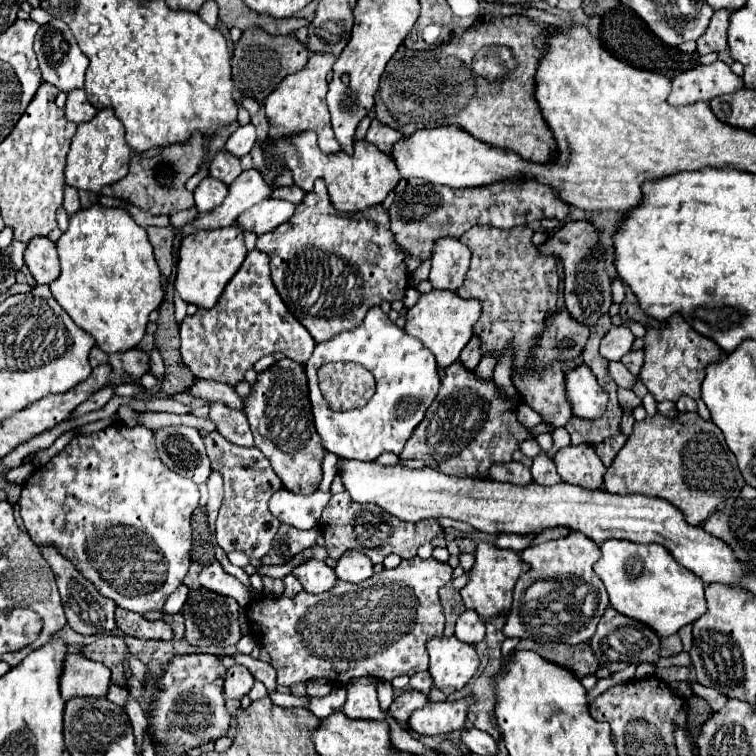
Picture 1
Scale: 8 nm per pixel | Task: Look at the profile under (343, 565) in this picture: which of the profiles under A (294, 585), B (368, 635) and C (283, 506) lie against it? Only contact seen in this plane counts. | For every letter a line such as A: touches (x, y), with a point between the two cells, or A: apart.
A: apart
B: touches (356, 582)
C: apart

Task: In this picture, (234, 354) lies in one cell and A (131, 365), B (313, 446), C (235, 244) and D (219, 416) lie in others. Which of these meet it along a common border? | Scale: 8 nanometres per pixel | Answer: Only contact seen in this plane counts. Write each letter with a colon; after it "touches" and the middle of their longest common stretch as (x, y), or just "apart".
A: apart
B: touches (294, 361)
C: touches (226, 285)
D: apart

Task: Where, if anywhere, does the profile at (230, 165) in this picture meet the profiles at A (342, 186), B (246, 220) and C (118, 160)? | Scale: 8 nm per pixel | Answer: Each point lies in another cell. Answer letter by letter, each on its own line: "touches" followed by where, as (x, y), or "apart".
A: apart
B: apart
C: apart

